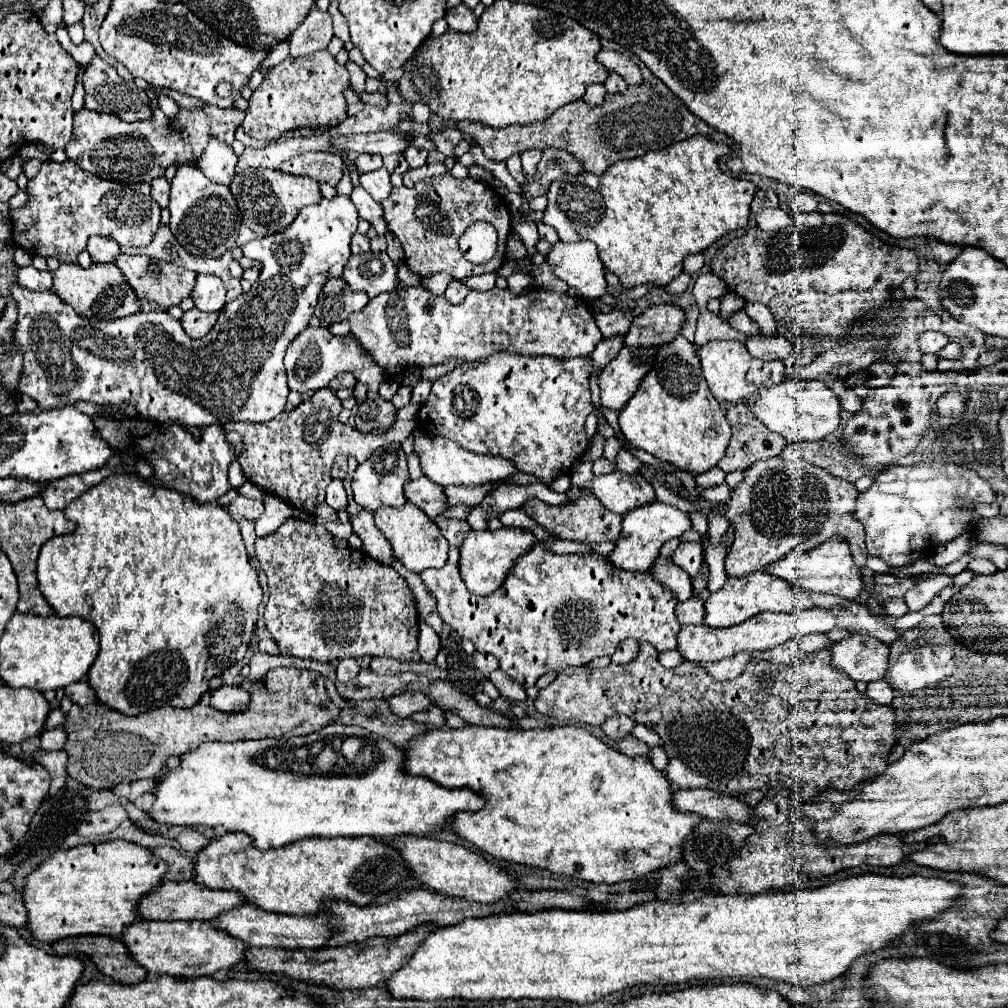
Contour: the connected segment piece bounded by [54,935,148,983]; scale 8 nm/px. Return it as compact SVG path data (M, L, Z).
M106 935L66 937L54 943L54 951L58 955L66 955L70 951L88 955L104 975L120 979L120 983L140 983L148 975L146 969L132 959L122 939Z

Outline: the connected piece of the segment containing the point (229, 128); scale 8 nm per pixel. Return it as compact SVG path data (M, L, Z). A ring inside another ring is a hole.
M148 91L148 97L152 101L152 113L154 113L152 121L126 123L126 121L106 115L106 113L88 111L86 107L80 109L74 115L72 139L66 145L68 159L74 161L84 171L90 171L102 179L144 183L144 181L154 179L156 175L164 175L166 167L172 165L174 161L196 163L196 159L204 151L210 135L232 145L234 131L246 115L244 111L240 111L236 107L220 109L220 107L206 105L204 109L196 109L196 111L180 109L176 119L168 119L156 107L156 95Z

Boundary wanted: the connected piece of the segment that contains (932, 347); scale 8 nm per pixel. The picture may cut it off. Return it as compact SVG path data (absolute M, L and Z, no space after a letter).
M926 331L926 333L920 335L918 343L920 343L920 351L922 353L930 353L930 355L936 355L938 357L940 349L946 347L948 337L944 333L938 333L938 331Z

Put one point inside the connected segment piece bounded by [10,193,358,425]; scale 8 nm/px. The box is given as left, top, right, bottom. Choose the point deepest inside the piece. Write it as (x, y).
(235, 373)

